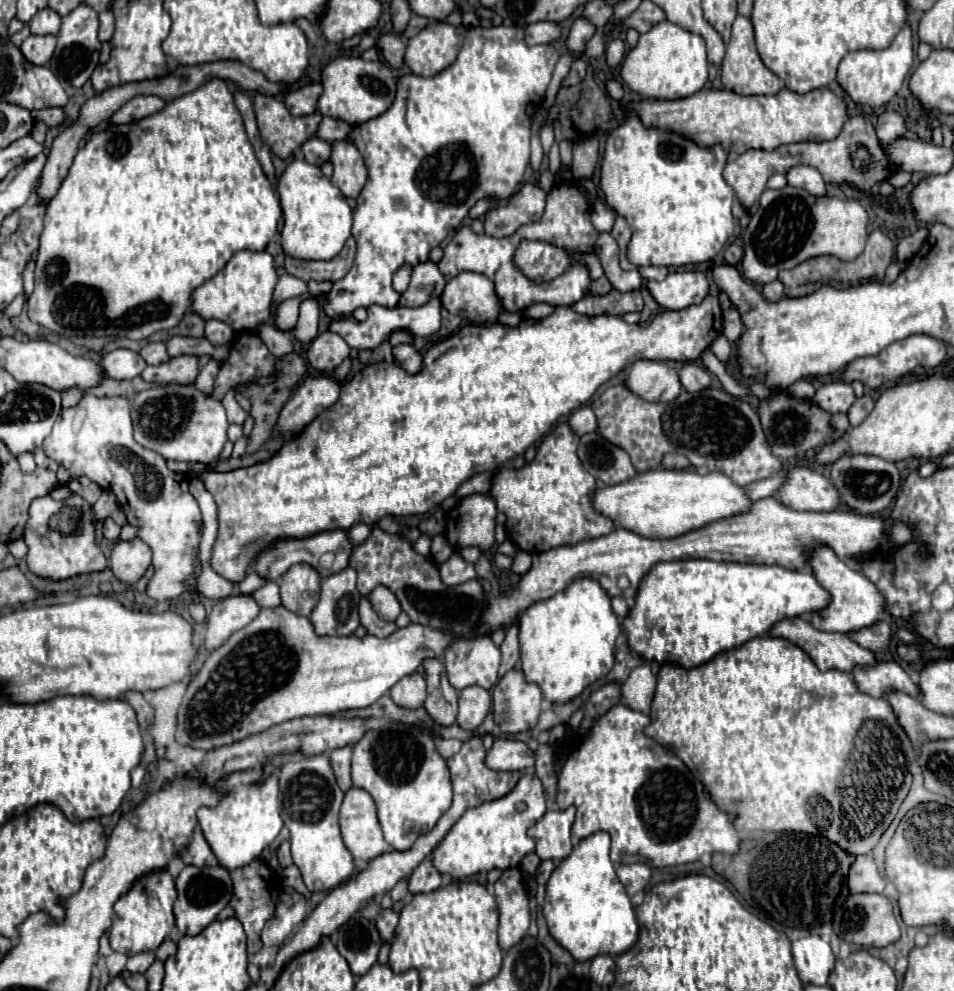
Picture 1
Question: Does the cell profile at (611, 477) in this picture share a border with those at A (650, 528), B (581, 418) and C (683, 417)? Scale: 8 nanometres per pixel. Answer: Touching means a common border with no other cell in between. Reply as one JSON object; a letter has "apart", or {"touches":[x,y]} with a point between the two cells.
{"A":{"touches":[619,482]},"B":{"touches":[587,432]},"C":{"touches":[620,448]}}

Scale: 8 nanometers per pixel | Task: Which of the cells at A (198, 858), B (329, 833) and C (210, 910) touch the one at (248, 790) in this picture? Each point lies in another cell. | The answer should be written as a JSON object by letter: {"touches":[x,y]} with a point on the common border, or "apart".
{"A":{"touches":[208,844]},"B":{"touches":[280,800]},"C":{"touches":[224,867]}}

